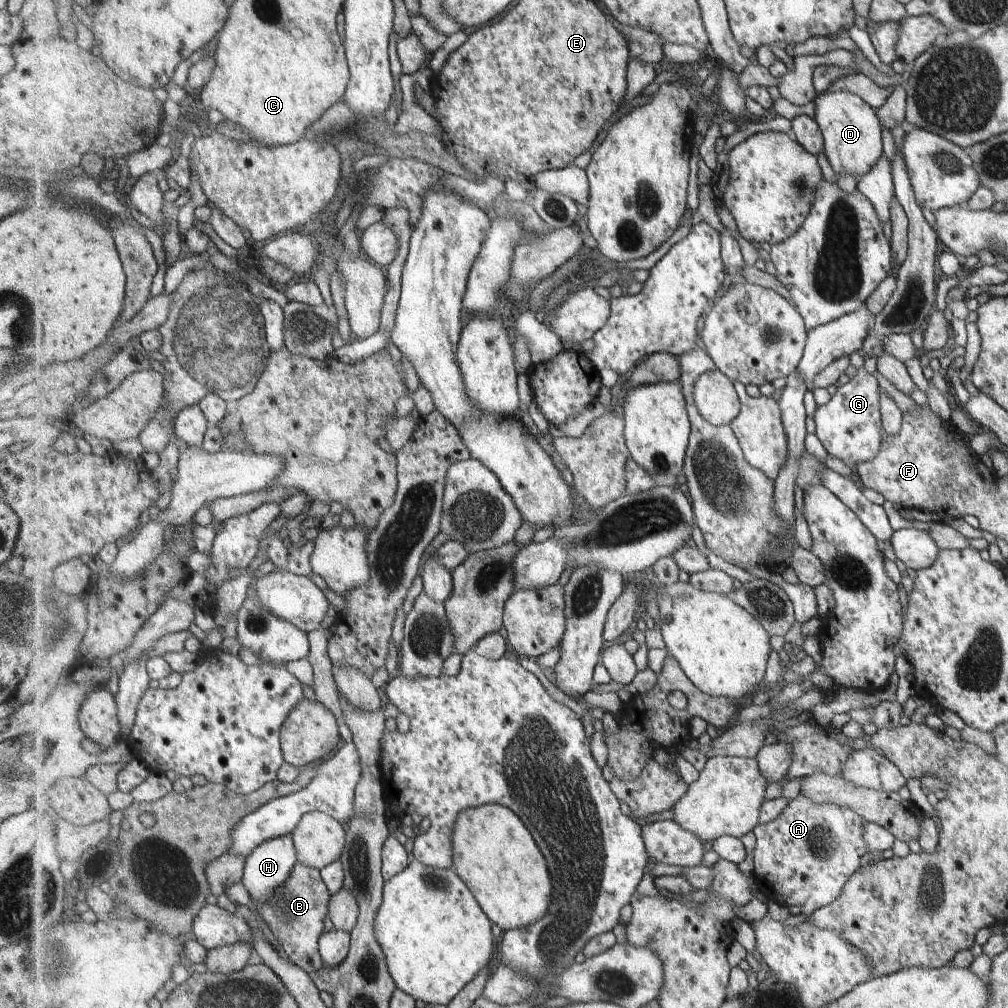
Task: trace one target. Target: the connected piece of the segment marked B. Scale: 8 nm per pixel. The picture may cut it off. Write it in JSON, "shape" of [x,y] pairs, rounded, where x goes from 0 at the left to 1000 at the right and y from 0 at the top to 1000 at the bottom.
{"shape":[[[296,854],[284,879],[279,880],[268,895],[260,898],[252,895],[256,906],[270,924],[271,931],[275,932],[274,942],[307,967],[313,966],[322,959],[317,944],[317,933],[322,925],[327,891],[328,884],[319,871],[318,863]]]}

